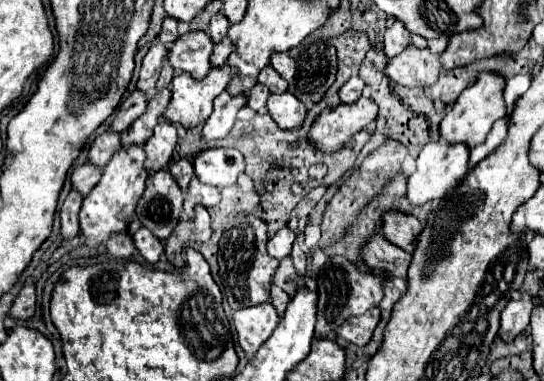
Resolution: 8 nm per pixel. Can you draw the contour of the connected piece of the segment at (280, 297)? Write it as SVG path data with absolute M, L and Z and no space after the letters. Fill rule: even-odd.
M271 286L271 302L273 302L273 306L277 308L277 312L283 316L285 314L285 306L287 306L287 302L289 302L289 296L279 288L279 286Z

